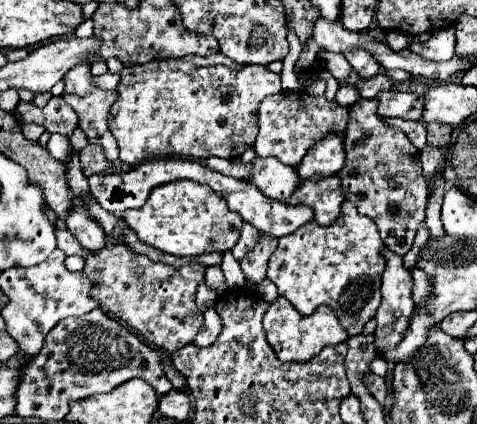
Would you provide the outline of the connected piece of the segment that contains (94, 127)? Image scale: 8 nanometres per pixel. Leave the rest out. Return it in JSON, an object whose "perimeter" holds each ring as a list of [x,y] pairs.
{"perimeter":[[[76,64],[76,68],[72,68],[72,72],[68,72],[68,76],[64,76],[64,94],[66,94],[66,102],[78,112],[80,116],[80,128],[84,130],[86,138],[90,144],[100,144],[104,148],[104,154],[110,162],[114,162],[118,158],[118,146],[114,136],[108,130],[106,124],[106,116],[112,108],[112,104],[118,98],[118,92],[110,92],[110,90],[102,90],[92,82],[92,74],[90,74],[90,64]]]}

